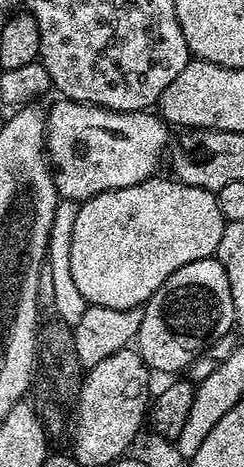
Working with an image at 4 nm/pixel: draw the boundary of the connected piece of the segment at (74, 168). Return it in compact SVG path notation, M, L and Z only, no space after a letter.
M58 99L46 114L46 151L59 198L81 203L104 191L132 187L155 176L171 144L169 132L161 116L150 111L121 113Z

